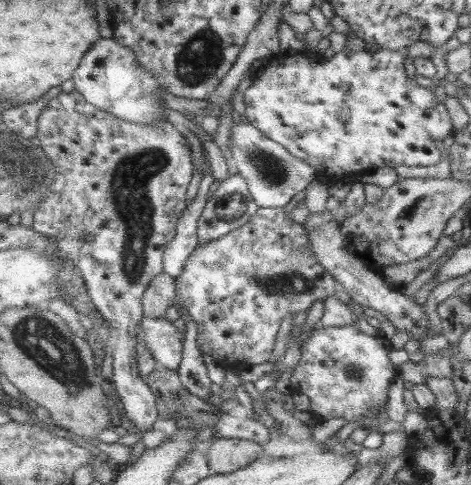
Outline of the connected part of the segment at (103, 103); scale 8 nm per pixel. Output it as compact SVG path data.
M114 38L97 41L83 57L78 70L74 72L73 81L75 89L84 95L87 102L113 116L143 126L163 120L165 113L159 107L162 85L159 85L153 73L139 65L135 52Z

